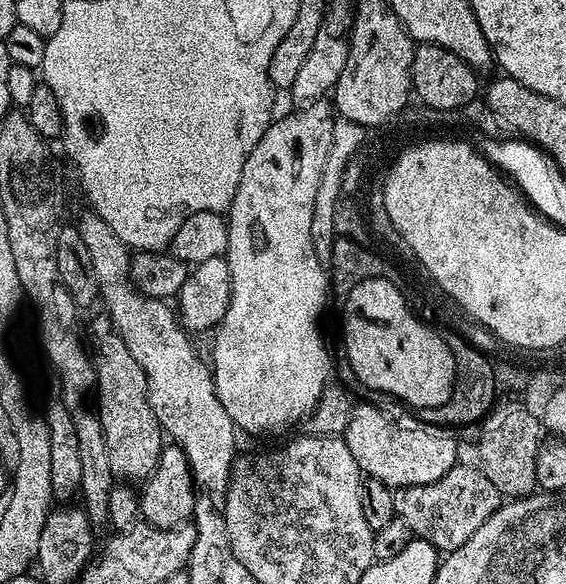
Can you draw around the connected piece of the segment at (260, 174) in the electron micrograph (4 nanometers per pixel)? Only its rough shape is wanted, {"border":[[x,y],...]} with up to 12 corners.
{"border":[[279,116],[225,216],[209,360],[239,430],[310,417],[331,372],[310,231],[336,117]]}

